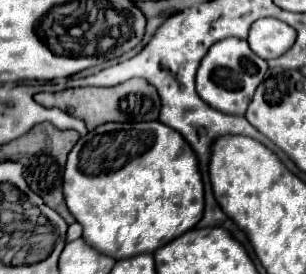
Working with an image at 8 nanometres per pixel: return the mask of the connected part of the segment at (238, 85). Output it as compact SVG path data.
M237 37L221 39L207 51L207 55L203 57L203 61L199 65L197 93L213 109L219 109L229 115L245 115L245 109L247 109L257 85L263 81L265 71L267 71L267 61L257 57L245 39L237 39Z

